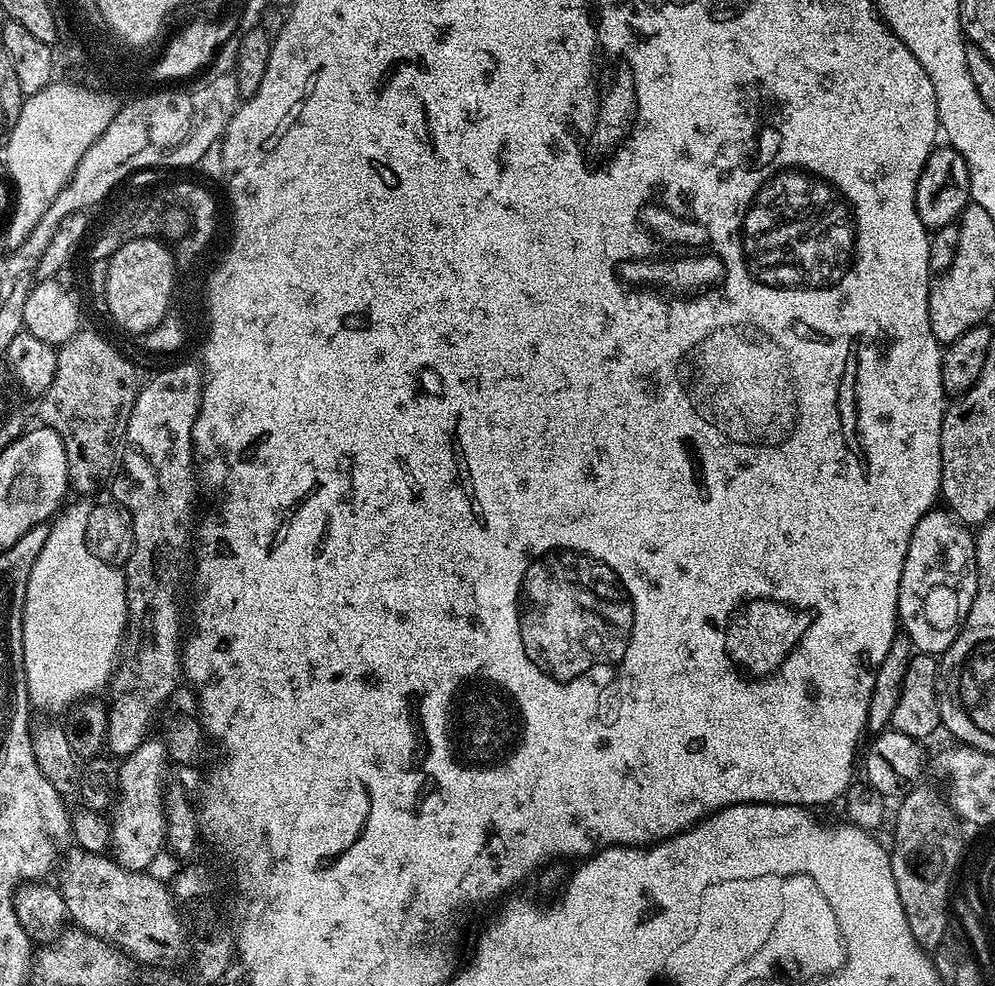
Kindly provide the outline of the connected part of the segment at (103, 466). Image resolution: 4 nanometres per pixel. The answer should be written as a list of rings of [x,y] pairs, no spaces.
[[[87,328],[76,332],[74,338],[59,345],[56,353],[54,382],[38,400],[40,404],[39,423],[45,428],[54,430],[62,438],[68,463],[68,482],[73,493],[80,492],[76,494],[96,492],[104,483],[104,487],[109,483],[118,464],[118,449],[124,440],[124,431],[138,391],[135,366],[106,337],[99,336],[92,328]]]

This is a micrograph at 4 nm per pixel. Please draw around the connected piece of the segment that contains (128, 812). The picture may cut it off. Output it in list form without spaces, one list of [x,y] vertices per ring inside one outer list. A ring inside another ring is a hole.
[[[149,738],[144,741],[142,746],[138,746],[138,750],[134,750],[119,765],[117,774],[117,782],[115,787],[120,790],[115,793],[114,807],[111,809],[110,815],[111,825],[111,843],[110,852],[116,863],[121,864],[126,870],[131,872],[144,872],[156,860],[156,855],[160,851],[165,851],[165,816],[162,805],[162,787],[160,788],[160,779],[164,776],[164,764],[166,765],[166,749],[159,739]]]

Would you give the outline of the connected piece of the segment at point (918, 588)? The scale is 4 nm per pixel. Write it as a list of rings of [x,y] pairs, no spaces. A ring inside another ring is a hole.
[[[947,510],[928,512],[918,522],[918,526],[914,526],[902,566],[902,578],[898,582],[898,624],[903,635],[912,640],[913,649],[920,654],[943,654],[952,645],[964,619],[970,614],[975,593],[976,541],[973,533]]]

